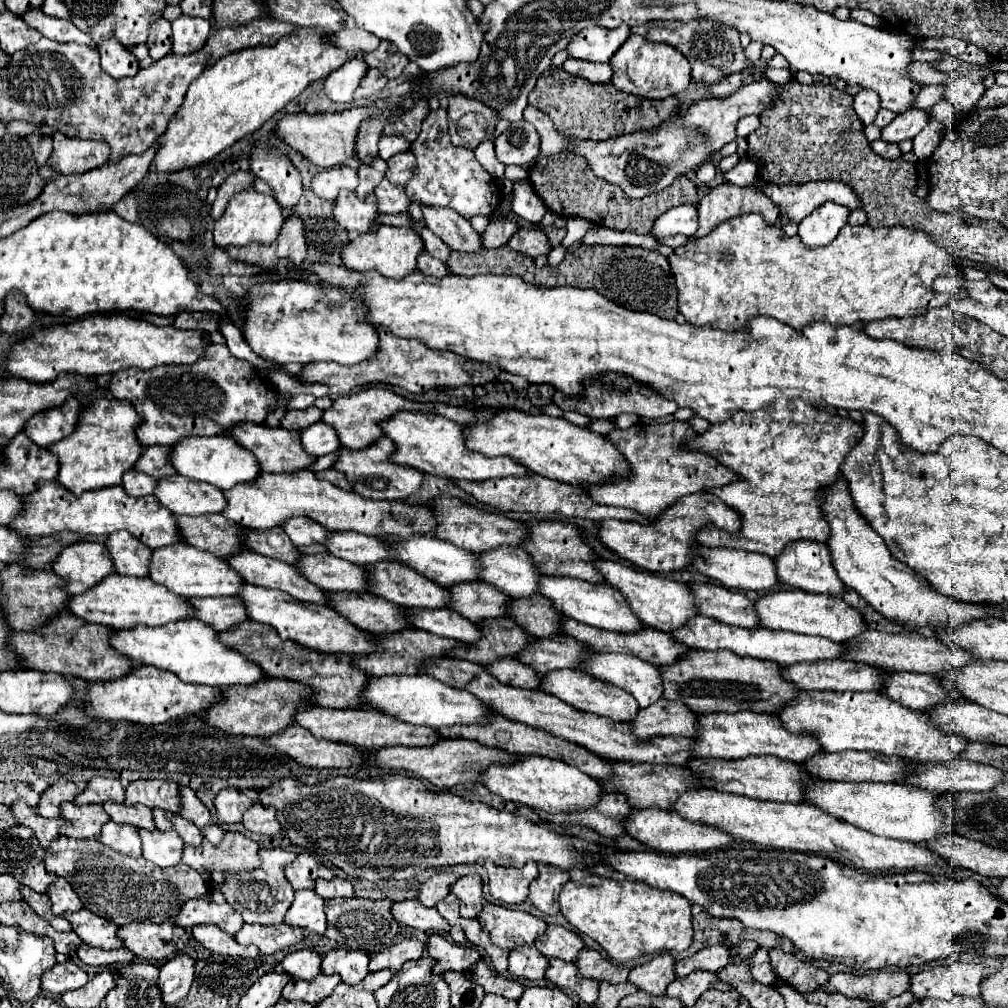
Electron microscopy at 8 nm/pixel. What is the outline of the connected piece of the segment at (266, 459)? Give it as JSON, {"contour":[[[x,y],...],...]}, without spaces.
{"contour":[[[242,424],[242,428],[234,428],[230,434],[236,442],[244,444],[262,464],[264,472],[274,472],[274,474],[294,474],[298,470],[308,470],[314,462],[316,456],[310,456],[300,442],[298,432],[290,432],[286,428],[270,428],[264,424]]]}

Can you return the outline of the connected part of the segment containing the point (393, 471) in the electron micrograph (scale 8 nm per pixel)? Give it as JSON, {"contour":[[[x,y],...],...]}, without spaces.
{"contour":[[[384,436],[376,444],[364,450],[340,448],[340,456],[334,466],[346,474],[346,478],[354,486],[354,492],[358,492],[360,496],[374,498],[374,500],[404,500],[420,490],[424,474],[418,472],[416,468],[406,468],[406,466],[390,462],[390,456],[394,452],[396,452],[396,444]]]}

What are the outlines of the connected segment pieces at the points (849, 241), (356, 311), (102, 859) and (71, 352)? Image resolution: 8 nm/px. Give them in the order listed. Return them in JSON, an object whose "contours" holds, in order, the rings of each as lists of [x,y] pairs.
{"contours":[[[[742,214],[722,222],[708,236],[688,240],[686,246],[676,248],[668,260],[678,286],[680,314],[684,314],[684,318],[694,326],[712,326],[724,332],[746,332],[750,320],[756,316],[776,318],[782,324],[792,326],[796,332],[802,332],[804,326],[820,320],[852,326],[890,316],[922,316],[924,312],[950,302],[950,294],[936,292],[932,288],[932,282],[938,276],[963,277],[959,269],[952,268],[952,254],[922,230],[906,226],[872,228],[868,224],[846,224],[830,244],[806,248],[798,236],[788,238],[776,226],[766,226],[760,214]]],[[[268,276],[262,278],[244,298],[244,302],[250,298],[250,306],[246,306],[246,342],[258,356],[264,360],[278,360],[278,364],[288,362],[322,362],[332,360],[338,364],[360,364],[364,360],[370,360],[376,356],[380,338],[376,332],[376,326],[366,320],[366,304],[364,296],[360,296],[356,290],[340,292],[338,288],[326,288],[322,284],[310,282],[310,280],[292,280],[292,278],[280,278],[280,276]]],[[[60,836],[46,848],[46,870],[64,876],[84,902],[84,908],[116,924],[176,920],[182,904],[208,892],[208,884],[186,864],[158,868],[144,858],[130,858],[106,848],[100,840],[70,840]]],[[[126,314],[90,316],[74,320],[64,326],[54,326],[36,332],[34,338],[26,338],[16,344],[8,358],[8,372],[12,376],[26,378],[30,382],[54,380],[62,372],[78,372],[84,376],[116,374],[120,370],[138,368],[150,370],[164,364],[194,364],[204,358],[210,338],[200,330],[178,330],[174,326],[154,326],[140,318]]]]}

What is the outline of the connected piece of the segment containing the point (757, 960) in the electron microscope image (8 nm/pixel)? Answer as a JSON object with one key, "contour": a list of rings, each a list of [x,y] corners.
{"contour":[[[758,948],[750,959],[750,972],[752,977],[765,985],[772,984],[776,975],[772,974],[772,967],[770,964],[768,949]]]}

